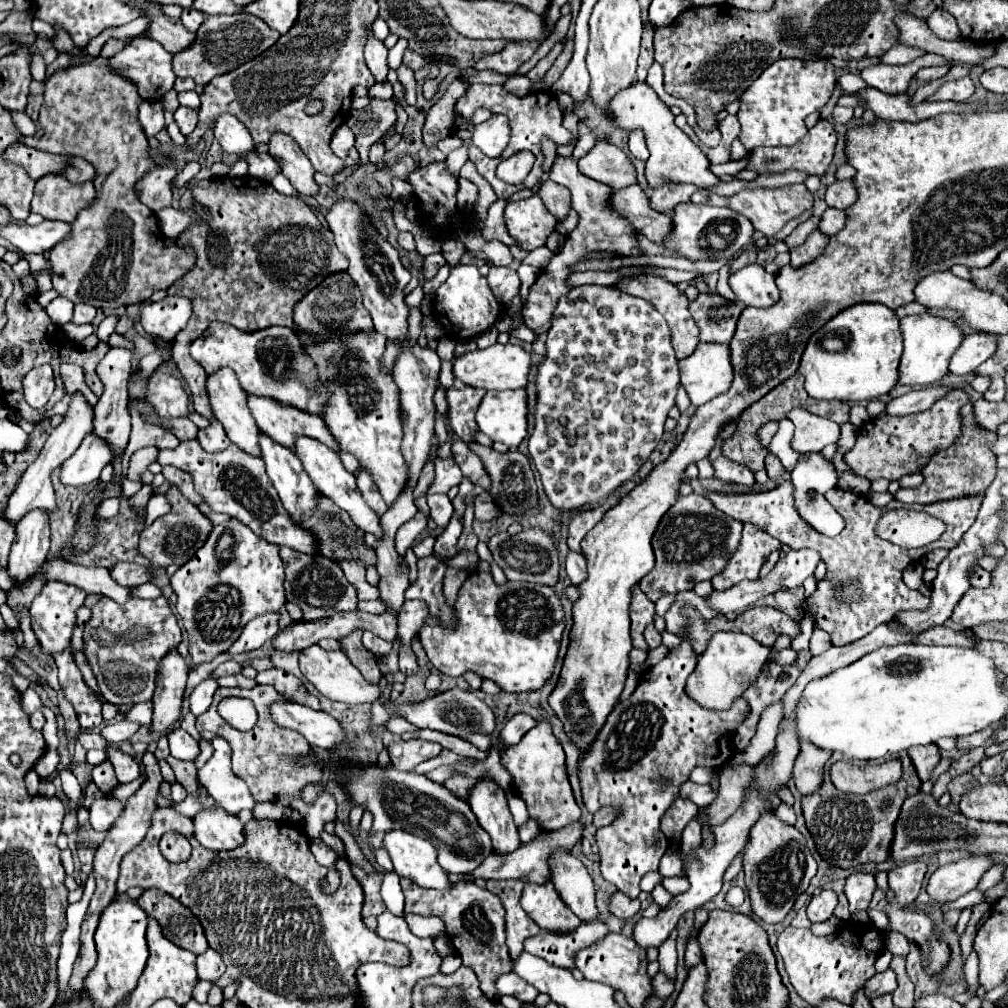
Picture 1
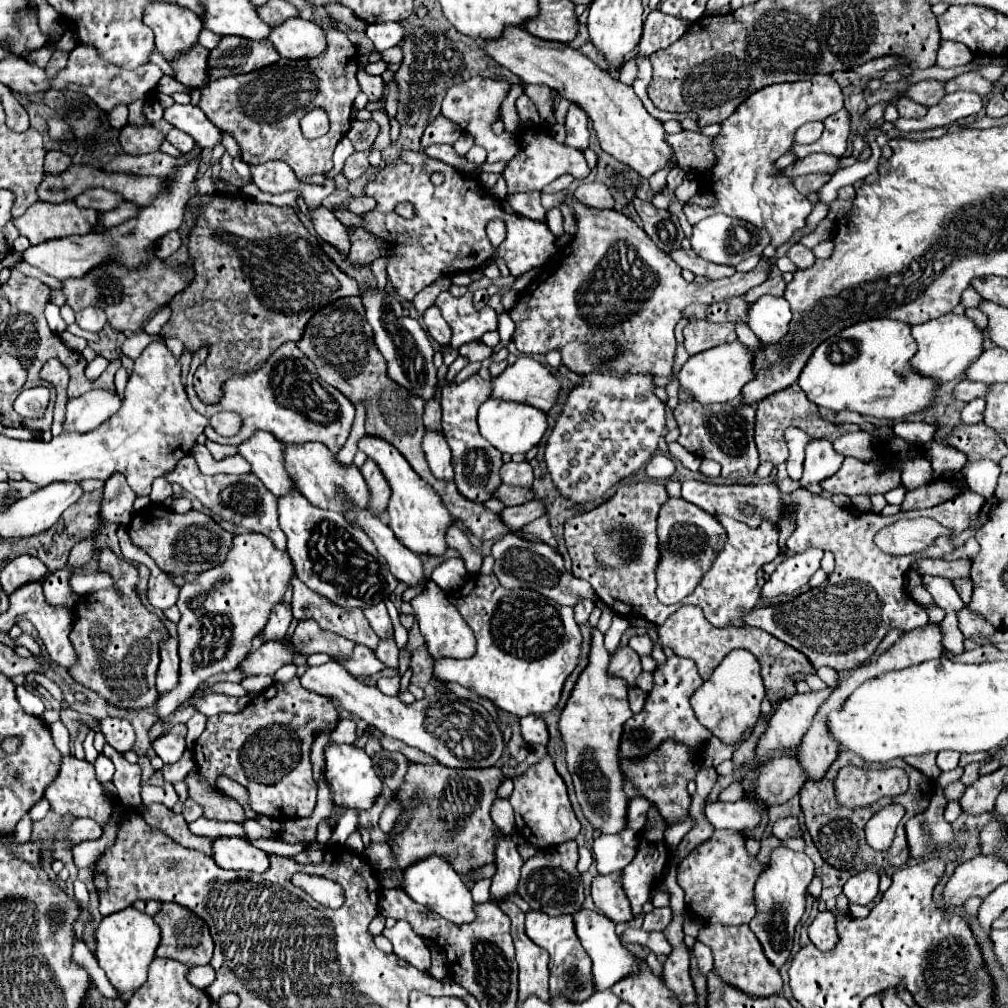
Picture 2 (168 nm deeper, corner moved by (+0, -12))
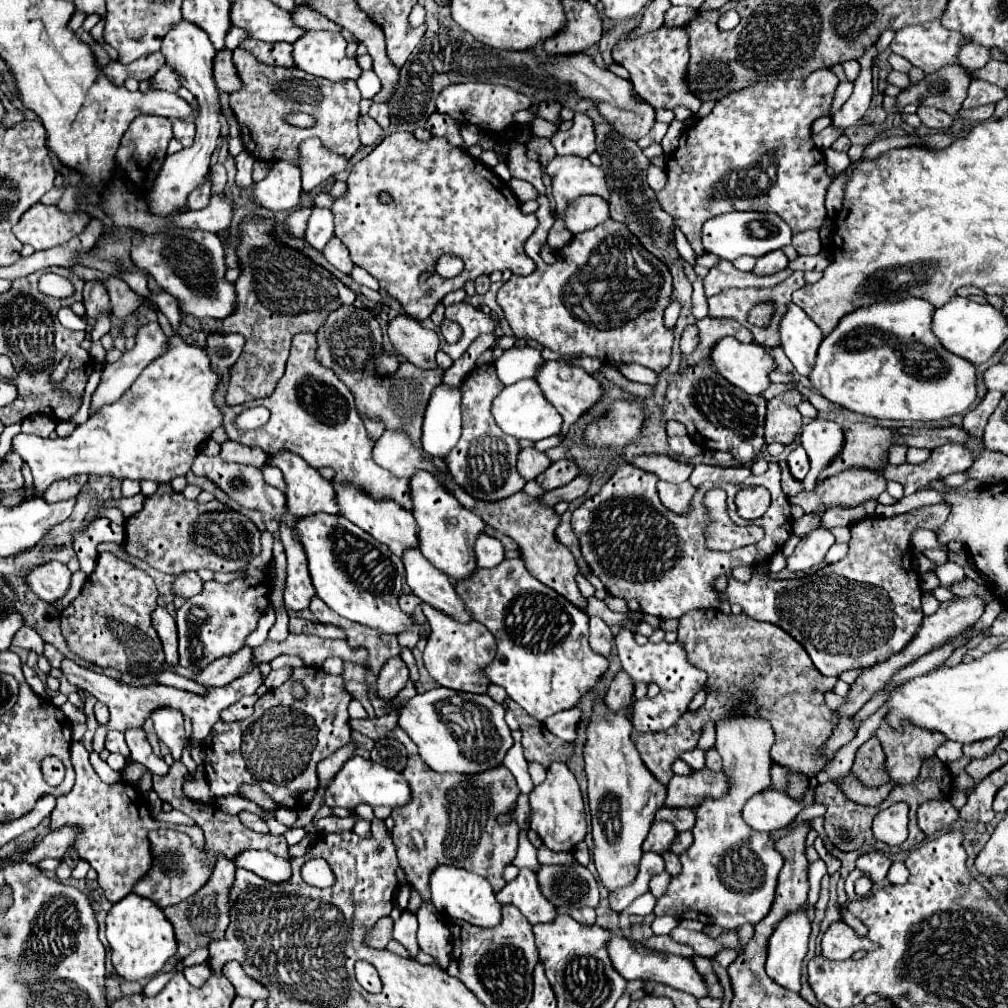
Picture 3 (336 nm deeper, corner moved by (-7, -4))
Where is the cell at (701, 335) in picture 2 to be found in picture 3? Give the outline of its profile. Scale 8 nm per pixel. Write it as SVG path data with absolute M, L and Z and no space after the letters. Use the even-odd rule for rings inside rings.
M688 325L682 333L682 339L680 339L680 349L684 355L690 355L694 353L694 349L698 347L700 343L700 337L698 337L698 327L696 325Z

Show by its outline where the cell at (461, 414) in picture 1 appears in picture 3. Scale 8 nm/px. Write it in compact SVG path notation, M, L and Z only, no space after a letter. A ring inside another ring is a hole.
M494 365L476 367L462 383L462 437L452 453L446 457L446 465L458 481L458 485L476 499L498 501L518 493L524 487L524 479L516 471L516 455L520 451L516 439L504 439L504 433L492 421L490 403L504 385L498 381Z

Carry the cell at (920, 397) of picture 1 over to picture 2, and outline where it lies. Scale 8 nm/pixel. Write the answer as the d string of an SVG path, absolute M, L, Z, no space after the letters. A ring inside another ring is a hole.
M967 379L957 383L957 387L953 391L953 395L965 403L969 403L971 399L977 399L977 397L985 397L985 393L989 393L987 383L975 383L975 381L967 381Z

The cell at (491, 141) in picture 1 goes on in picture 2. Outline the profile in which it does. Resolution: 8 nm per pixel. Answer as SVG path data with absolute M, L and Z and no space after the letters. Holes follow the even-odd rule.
M471 77L469 81L459 83L447 91L443 105L441 105L441 115L447 117L449 121L457 123L465 133L473 135L475 145L481 145L487 151L491 151L497 145L491 141L493 139L491 125L499 119L499 107L501 107L503 99L507 97L507 91L509 91L509 83L505 83L505 81Z

